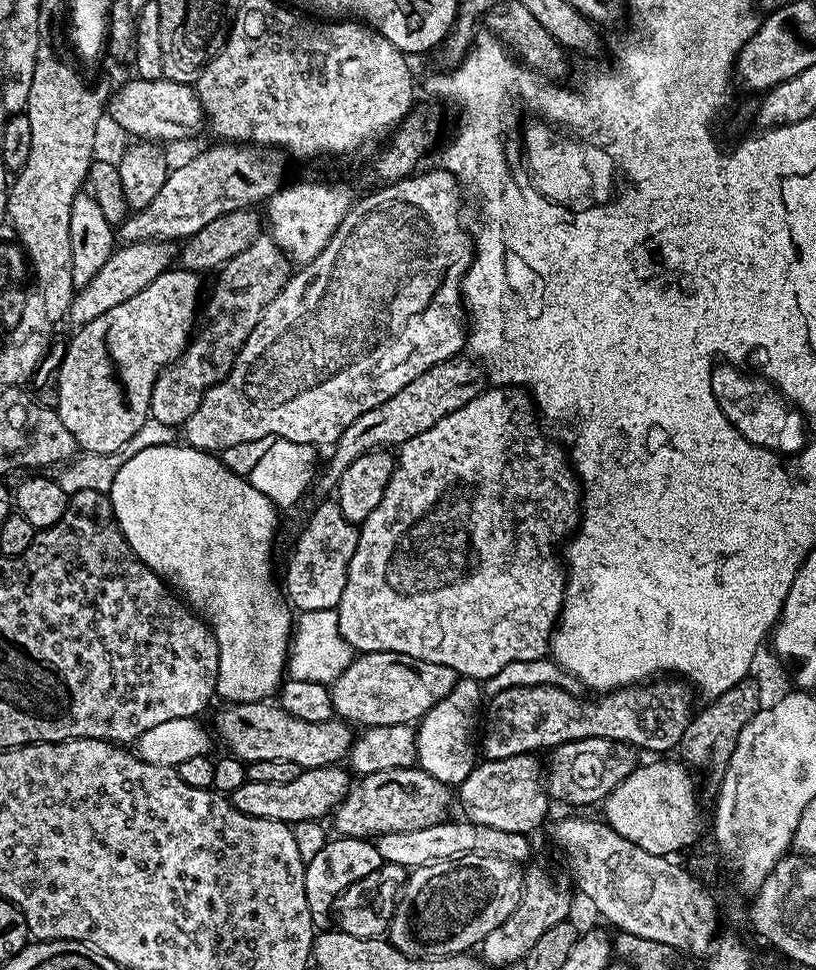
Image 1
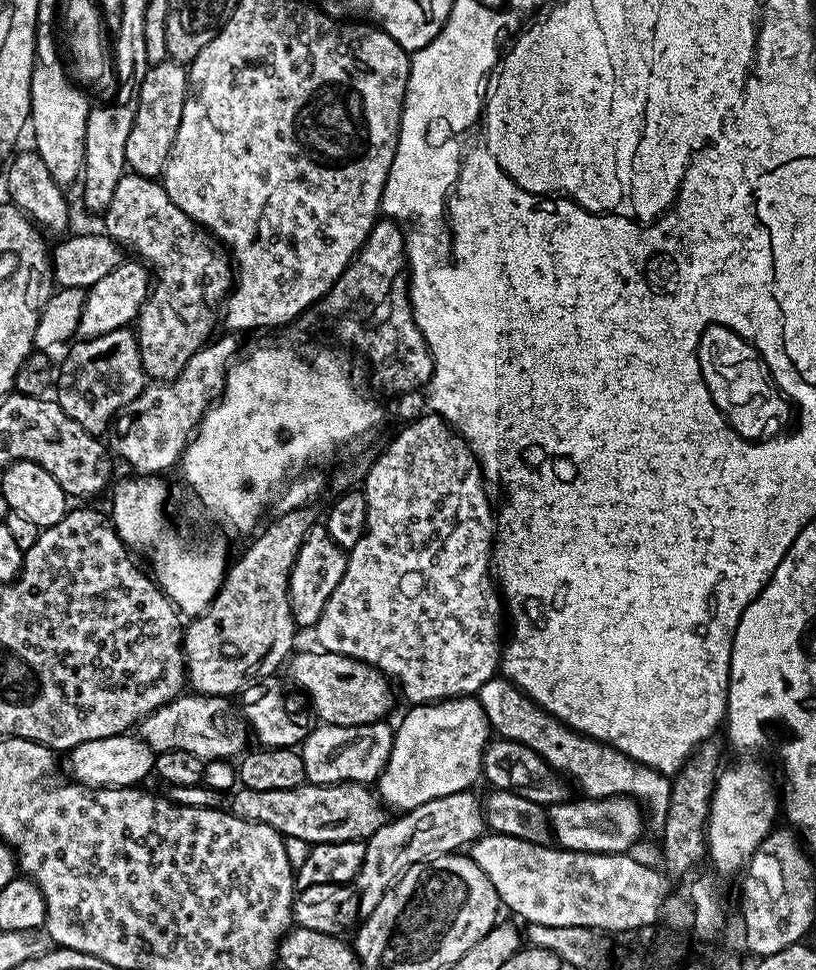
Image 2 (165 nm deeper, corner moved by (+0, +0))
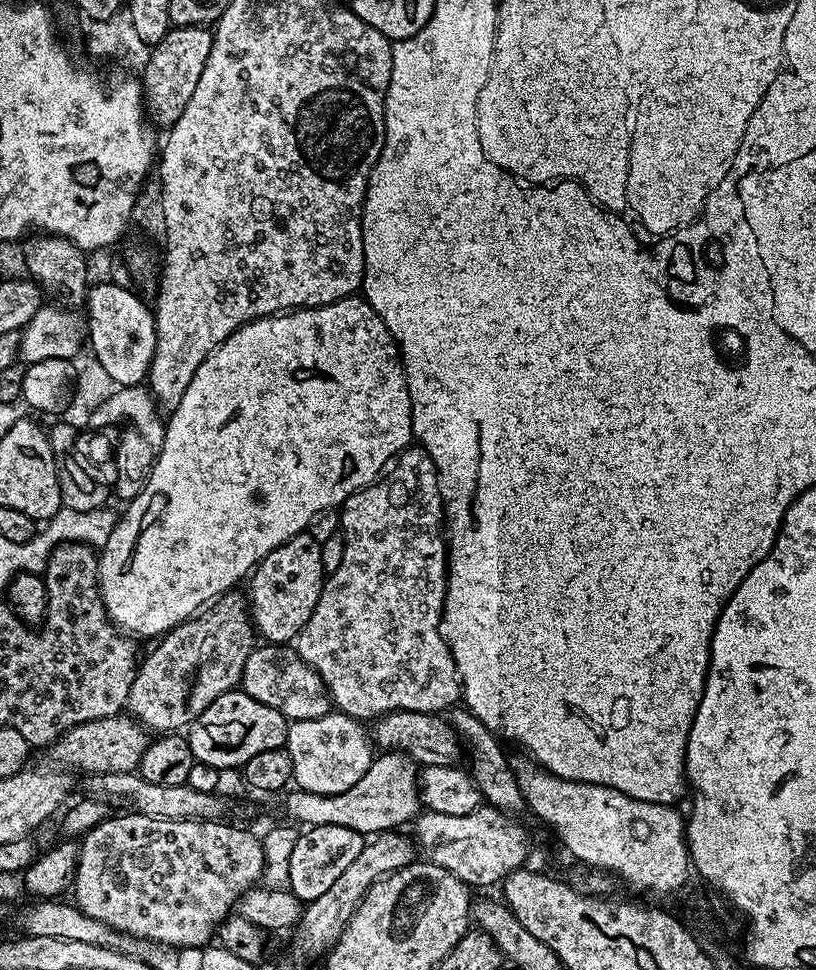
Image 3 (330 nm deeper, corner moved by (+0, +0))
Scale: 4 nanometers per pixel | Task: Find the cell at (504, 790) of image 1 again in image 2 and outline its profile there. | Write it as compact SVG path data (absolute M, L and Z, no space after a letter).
M469 790L446 794L446 798L434 798L434 802L401 812L366 841L366 858L362 858L360 872L354 881L354 888L359 893L361 917L372 913L374 906L382 902L384 895L396 885L402 874L406 874L406 870L439 856L459 853L485 835L484 805L481 797L474 793Z

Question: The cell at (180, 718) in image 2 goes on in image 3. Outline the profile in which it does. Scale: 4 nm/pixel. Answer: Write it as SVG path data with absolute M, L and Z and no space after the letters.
M128 714L98 718L94 722L82 722L66 734L62 734L50 746L50 753L57 765L65 769L77 768L83 774L102 772L134 772L150 743L149 729Z

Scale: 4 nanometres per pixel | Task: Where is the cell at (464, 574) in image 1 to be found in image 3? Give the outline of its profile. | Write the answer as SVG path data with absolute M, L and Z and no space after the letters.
M409 446L396 457L394 463L370 486L358 490L339 509L340 528L344 538L344 553L342 554L342 566L334 570L324 581L324 588L320 591L318 606L314 606L314 614L302 626L297 634L294 647L310 665L327 688L331 703L341 712L353 716L361 722L375 721L378 716L385 716L387 712L431 712L443 713L451 709L461 699L460 675L456 669L456 663L452 657L452 651L448 649L448 643L440 634L440 621L444 614L444 595L448 589L448 548L446 540L440 537L442 525L445 523L443 498L440 496L439 478L436 474L436 466L427 452L419 446Z

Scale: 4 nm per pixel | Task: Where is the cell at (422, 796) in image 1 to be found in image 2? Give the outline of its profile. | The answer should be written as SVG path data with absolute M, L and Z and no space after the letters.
M302 783L294 790L250 790L243 786L231 793L230 810L238 818L258 822L278 830L283 837L302 838L307 844L329 844L330 842L368 841L390 816L379 795L367 784L310 784Z

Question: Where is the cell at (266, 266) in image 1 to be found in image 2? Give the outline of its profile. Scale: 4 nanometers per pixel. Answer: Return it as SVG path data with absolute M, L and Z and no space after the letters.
M131 170L125 171L122 178L118 178L118 186L114 186L114 198L110 198L110 206L102 213L104 220L103 231L111 236L117 244L125 249L133 248L135 255L139 257L143 263L147 264L149 269L154 270L154 283L151 292L148 293L146 302L142 306L138 319L134 324L134 331L137 340L140 341L140 357L142 358L142 366L144 367L145 377L152 382L167 382L178 378L178 374L182 374L182 370L186 366L186 362L190 362L190 358L194 358L194 354L198 349L203 348L205 344L213 339L216 324L218 328L218 313L221 311L222 305L228 298L228 293L234 287L234 264L230 259L229 253L207 231L201 229L200 225L195 224L190 217L182 210L178 210L178 206L174 206L174 202L170 202L170 194L166 194L163 183L159 179L140 176Z

